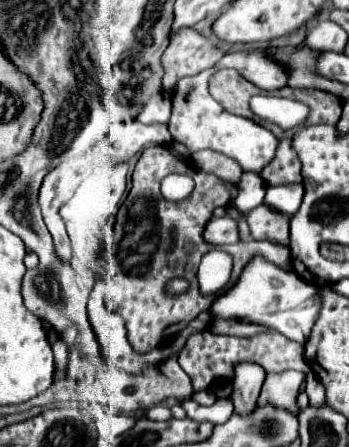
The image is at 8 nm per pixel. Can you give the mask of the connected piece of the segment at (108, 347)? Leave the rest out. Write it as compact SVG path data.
M90 299L90 305L88 305L88 317L90 317L90 325L92 325L94 333L96 333L96 339L98 339L98 343L100 343L104 361L106 361L108 365L112 365L112 367L116 367L116 369L128 373L128 375L140 375L140 373L142 373L144 369L148 369L150 365L156 365L156 363L164 361L166 357L172 357L174 353L178 353L178 351L184 347L184 343L186 343L186 339L188 339L190 335L194 335L196 331L208 329L208 325L210 325L210 321L212 321L212 313L210 313L210 311L202 311L194 321L190 321L190 325L188 325L186 329L182 329L182 333L176 335L176 339L174 339L172 343L162 345L162 347L158 347L158 349L154 349L154 351L146 353L146 355L140 355L140 353L136 353L136 351L132 349L132 345L126 341L124 321L122 321L118 315L110 313L110 311L102 305L102 301Z

